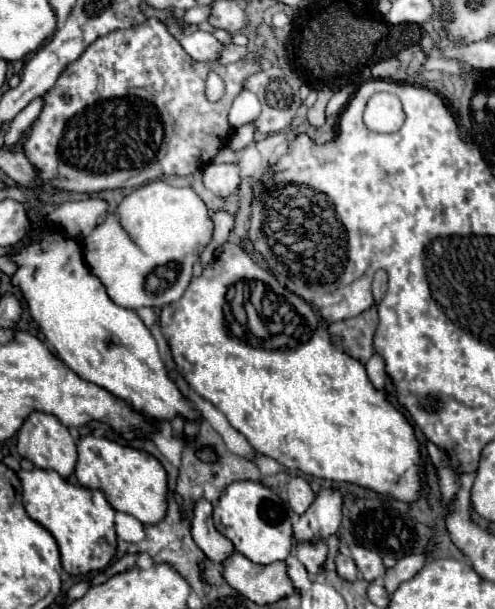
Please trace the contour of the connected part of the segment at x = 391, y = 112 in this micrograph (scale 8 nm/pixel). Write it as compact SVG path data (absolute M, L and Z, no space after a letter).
M375 93L367 101L363 121L365 121L367 129L371 129L375 133L393 133L393 131L397 131L405 121L401 101L393 93Z

